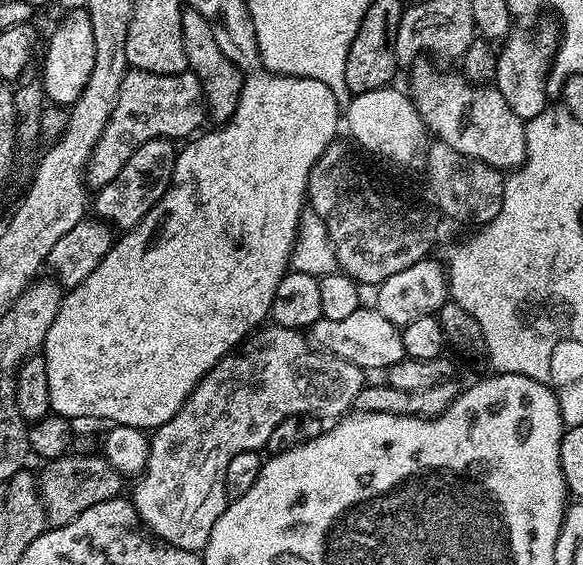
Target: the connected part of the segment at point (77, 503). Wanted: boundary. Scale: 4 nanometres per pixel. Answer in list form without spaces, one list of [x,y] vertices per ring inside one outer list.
[[[96,452],[75,453],[57,457],[54,461],[48,462],[44,466],[45,470],[40,470],[39,473],[41,502],[49,525],[53,527],[71,523],[71,519],[83,515],[87,507],[95,507],[95,503],[103,503],[122,492],[123,475],[115,471],[115,467],[111,467],[104,455],[98,455]]]

